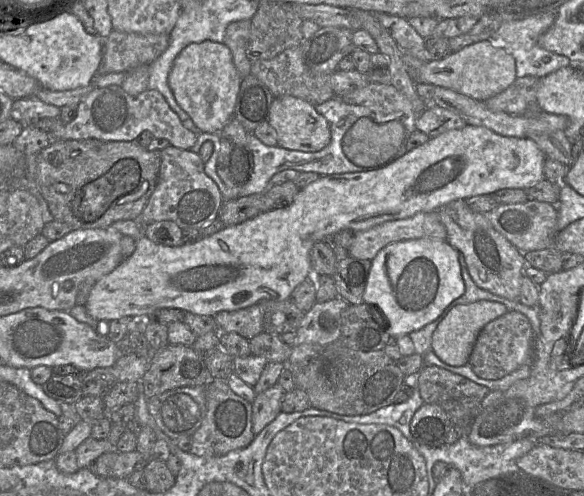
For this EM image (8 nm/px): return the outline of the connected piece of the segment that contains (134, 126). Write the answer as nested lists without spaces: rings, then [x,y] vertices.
[[[118,85],[93,88],[78,104],[77,115],[65,125],[61,139],[133,141],[144,131],[150,132],[156,138],[166,139],[171,146],[184,150],[190,149],[197,140],[197,135],[183,125],[159,91],[147,89],[132,96]]]

